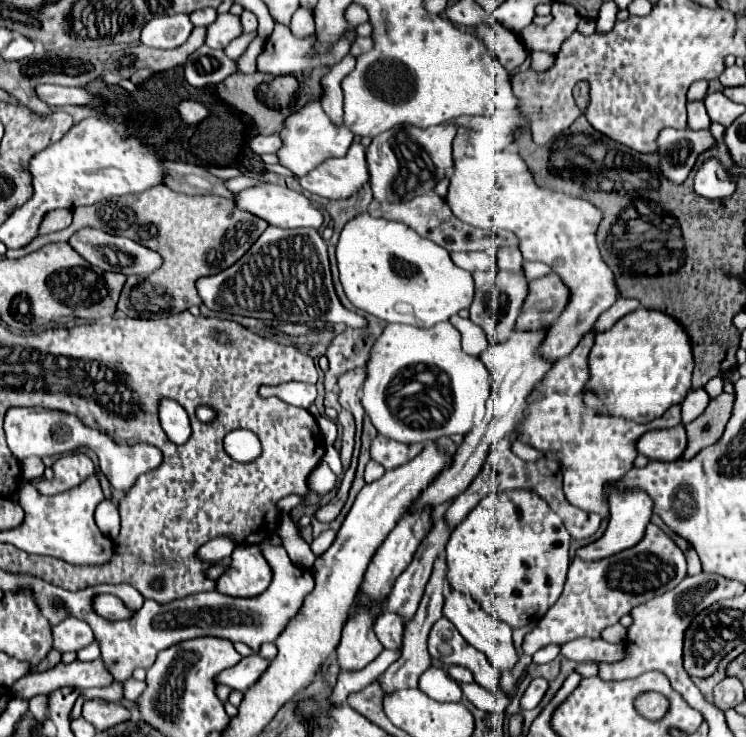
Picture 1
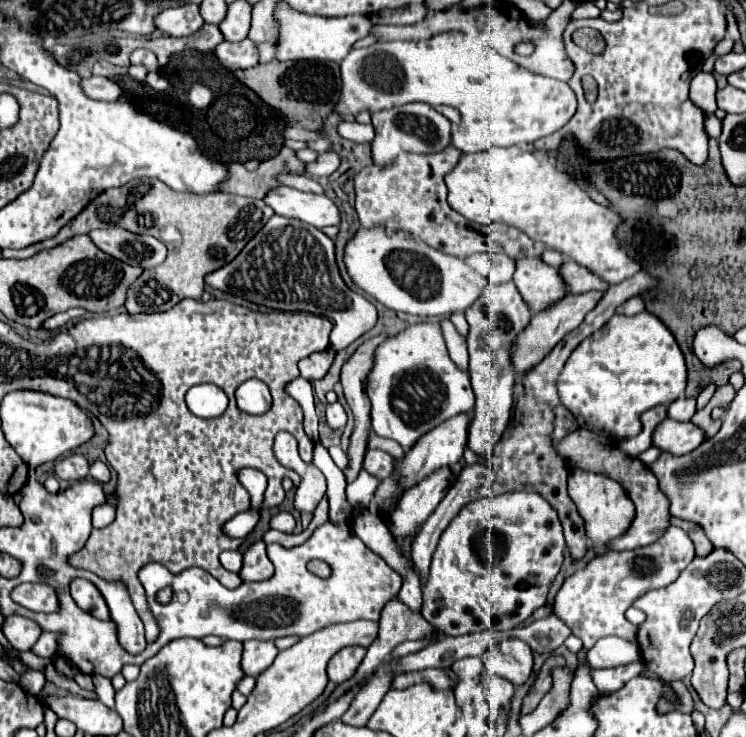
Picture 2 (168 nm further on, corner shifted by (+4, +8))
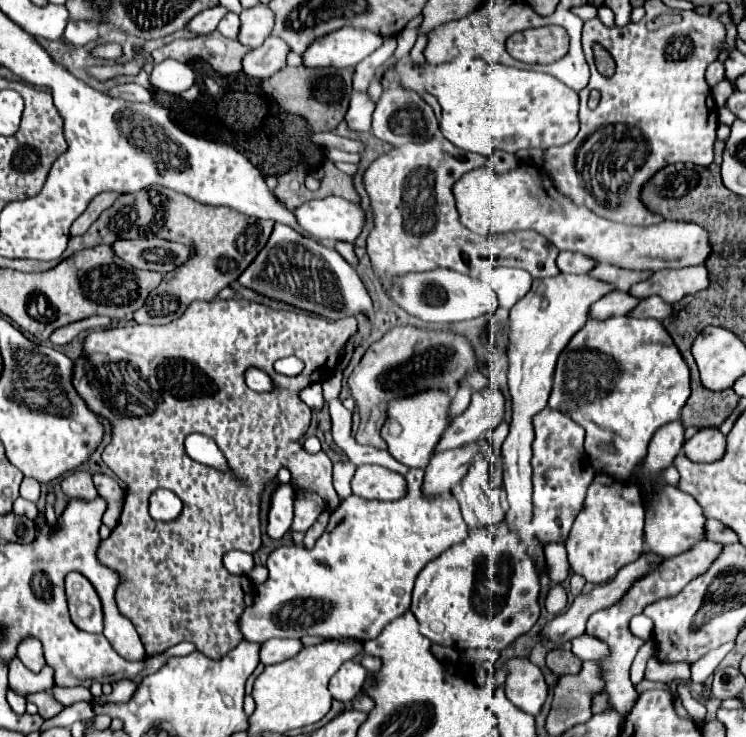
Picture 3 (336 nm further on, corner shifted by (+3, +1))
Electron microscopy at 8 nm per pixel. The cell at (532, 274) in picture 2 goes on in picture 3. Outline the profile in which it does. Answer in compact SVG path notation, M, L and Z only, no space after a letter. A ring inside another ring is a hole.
M557 274L555 278L537 278L509 314L509 328L511 328L511 348L509 348L509 372L507 372L507 384L511 394L511 424L509 434L501 448L501 466L503 466L503 484L509 500L509 512L507 516L511 520L511 530L519 536L519 540L527 546L527 552L541 564L541 570L545 570L545 560L541 546L535 542L533 536L519 534L521 528L531 520L531 444L533 444L533 416L541 412L547 406L547 398L553 384L553 372L559 354L563 352L563 346L583 328L587 322L587 310L591 306L591 318L607 320L613 316L625 316L629 310L633 310L639 300L631 298L627 292L611 292L613 288L601 280L591 278L589 274Z

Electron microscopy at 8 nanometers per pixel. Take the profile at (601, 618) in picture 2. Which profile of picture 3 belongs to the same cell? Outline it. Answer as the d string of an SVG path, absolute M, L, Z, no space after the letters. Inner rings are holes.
M697 542L693 546L693 550L685 550L683 554L675 556L675 558L669 558L665 562L661 562L655 570L651 570L651 574L645 574L643 578L635 580L633 586L623 594L623 598L613 604L611 608L605 608L605 610L599 610L595 614L591 614L591 618L587 620L587 634L589 636L595 636L599 638L601 642L605 642L609 646L609 654L601 660L597 660L597 666L601 670L601 678L605 682L605 688L603 692L607 694L607 698L611 698L611 704L617 708L617 712L621 712L623 716L629 712L629 708L635 704L637 700L637 692L629 680L629 668L631 668L631 662L637 654L637 650L643 646L643 640L633 636L631 630L629 630L629 620L635 616L635 614L641 614L643 608L655 600L661 600L661 598L669 598L669 596L675 596L679 594L685 584L689 580L693 580L695 576L703 574L711 562L717 558L717 554L721 552L721 544L715 544L715 542Z

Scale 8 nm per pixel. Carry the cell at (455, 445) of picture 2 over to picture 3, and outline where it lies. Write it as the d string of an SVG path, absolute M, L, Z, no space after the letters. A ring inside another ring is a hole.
M493 382L485 392L473 392L469 408L455 416L443 438L435 446L435 454L451 448L463 448L477 442L485 432L493 430L503 420L503 394Z

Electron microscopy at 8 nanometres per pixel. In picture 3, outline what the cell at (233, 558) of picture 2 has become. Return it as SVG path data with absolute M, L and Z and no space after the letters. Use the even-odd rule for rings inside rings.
M227 552L223 556L223 564L231 574L245 576L253 568L253 556L245 552Z

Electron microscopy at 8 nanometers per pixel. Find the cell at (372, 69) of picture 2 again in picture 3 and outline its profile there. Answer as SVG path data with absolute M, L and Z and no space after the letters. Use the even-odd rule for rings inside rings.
M411 58L395 62L381 78L383 88L403 88L419 96L433 94L443 110L443 136L467 152L489 156L491 150L519 154L519 150L551 148L571 142L579 132L579 96L557 78L519 70L503 64L487 64L481 58L467 58L463 62L443 62L431 66L427 62L415 64Z

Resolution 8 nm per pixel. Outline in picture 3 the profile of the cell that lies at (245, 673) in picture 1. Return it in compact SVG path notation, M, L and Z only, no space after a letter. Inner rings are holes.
M267 640L265 644L261 644L259 650L259 658L263 666L271 666L277 662L283 662L287 658L293 658L299 650L301 650L301 642L299 640Z

